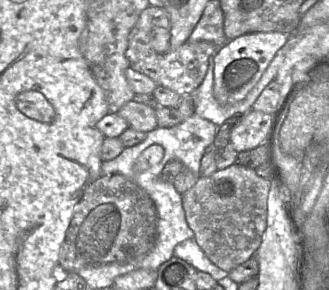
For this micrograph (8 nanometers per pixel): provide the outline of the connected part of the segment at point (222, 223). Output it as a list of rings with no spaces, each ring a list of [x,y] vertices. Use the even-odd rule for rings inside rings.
[[[234,163],[208,177],[198,177],[194,186],[181,195],[194,239],[214,265],[230,272],[255,255],[267,228],[270,189],[270,180],[257,175],[254,169]]]

